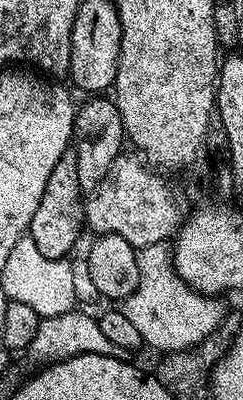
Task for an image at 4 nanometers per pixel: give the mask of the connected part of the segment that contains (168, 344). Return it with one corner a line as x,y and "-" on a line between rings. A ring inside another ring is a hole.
166,243
148,245
138,251
139,281
131,295
126,296
120,310
139,330
143,344
160,353
185,351
210,336
226,316
221,300
200,295
174,271
172,251

